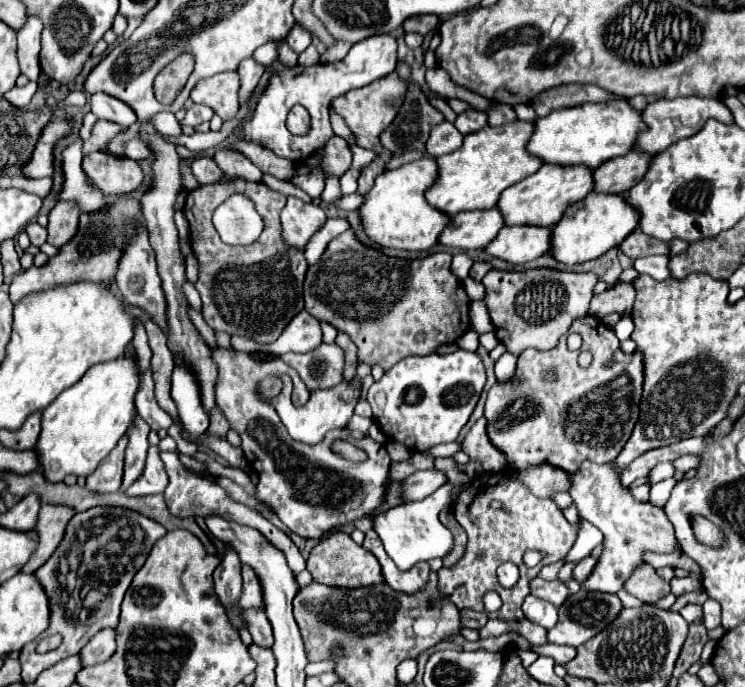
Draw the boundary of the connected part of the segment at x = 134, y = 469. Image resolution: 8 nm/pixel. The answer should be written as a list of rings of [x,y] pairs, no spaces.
[[[136,416],[132,426],[128,428],[130,442],[126,448],[122,486],[134,484],[134,480],[138,480],[138,476],[142,474],[142,468],[146,464],[146,452],[148,452],[148,432],[150,432],[150,426],[140,416]]]

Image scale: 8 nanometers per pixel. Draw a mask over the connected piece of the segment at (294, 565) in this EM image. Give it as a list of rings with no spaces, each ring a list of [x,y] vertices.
[[[160,452],[160,458],[162,458],[162,462],[164,462],[164,466],[166,466],[166,472],[168,472],[168,476],[170,476],[170,484],[168,484],[166,492],[164,492],[164,498],[166,498],[166,504],[168,504],[168,508],[170,508],[170,512],[172,512],[174,516],[186,518],[186,516],[208,516],[210,512],[222,514],[226,520],[234,520],[234,522],[238,522],[238,524],[246,524],[246,526],[250,526],[250,528],[256,528],[256,530],[262,532],[264,536],[268,536],[270,544],[274,544],[278,550],[284,552],[286,562],[290,564],[290,570],[292,570],[294,574],[298,574],[298,572],[302,572],[302,570],[306,568],[306,560],[304,560],[304,556],[300,554],[300,550],[296,548],[296,544],[294,544],[282,530],[278,530],[274,524],[270,524],[262,514],[258,514],[256,510],[250,510],[248,506],[242,506],[242,504],[230,500],[228,494],[226,494],[226,490],[224,490],[222,486],[218,486],[218,482],[188,472],[188,470],[184,468],[184,464],[180,462],[178,452]]]

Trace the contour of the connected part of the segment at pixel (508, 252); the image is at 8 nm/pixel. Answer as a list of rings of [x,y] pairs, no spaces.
[[[506,226],[500,230],[498,238],[486,246],[486,252],[512,264],[530,262],[550,252],[550,228]]]

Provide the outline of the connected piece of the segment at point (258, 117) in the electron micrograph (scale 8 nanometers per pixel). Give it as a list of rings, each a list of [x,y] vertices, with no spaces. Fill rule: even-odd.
[[[390,34],[382,36],[370,36],[366,40],[360,40],[350,48],[346,58],[334,64],[314,64],[314,66],[282,66],[280,62],[268,62],[268,60],[278,60],[276,42],[264,44],[254,52],[254,58],[260,62],[268,64],[272,68],[268,90],[260,96],[256,110],[252,118],[244,124],[242,136],[248,142],[254,142],[264,148],[272,148],[278,156],[292,160],[294,164],[304,164],[318,148],[322,148],[332,136],[332,126],[330,126],[330,116],[328,116],[328,104],[336,98],[346,94],[348,90],[362,88],[364,84],[374,82],[376,78],[388,76],[394,66],[396,66],[396,38]],[[294,104],[302,104],[310,116],[312,116],[312,128],[306,136],[294,136],[286,128],[286,116],[292,110]]]

